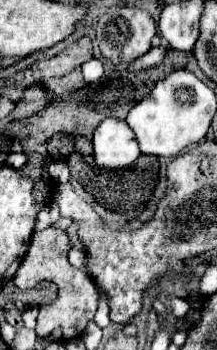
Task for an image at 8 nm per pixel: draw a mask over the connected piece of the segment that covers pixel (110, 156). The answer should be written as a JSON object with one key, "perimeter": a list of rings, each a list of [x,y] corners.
{"perimeter":[[[106,118],[98,124],[92,144],[94,160],[100,168],[126,168],[142,154],[134,132],[124,120],[116,118]]]}

